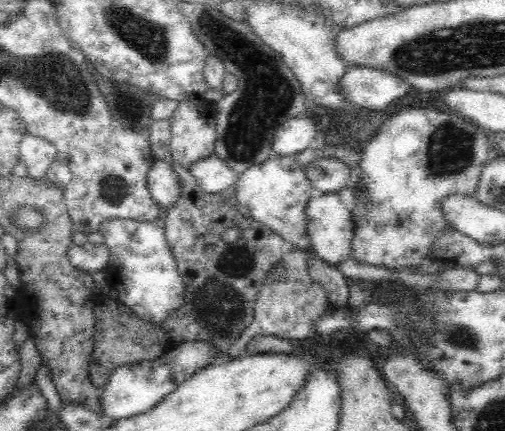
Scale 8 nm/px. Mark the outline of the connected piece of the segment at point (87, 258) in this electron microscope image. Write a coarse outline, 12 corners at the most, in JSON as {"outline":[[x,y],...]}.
{"outline":[[71,244],[69,262],[87,274],[103,272],[109,261],[105,244]]}

